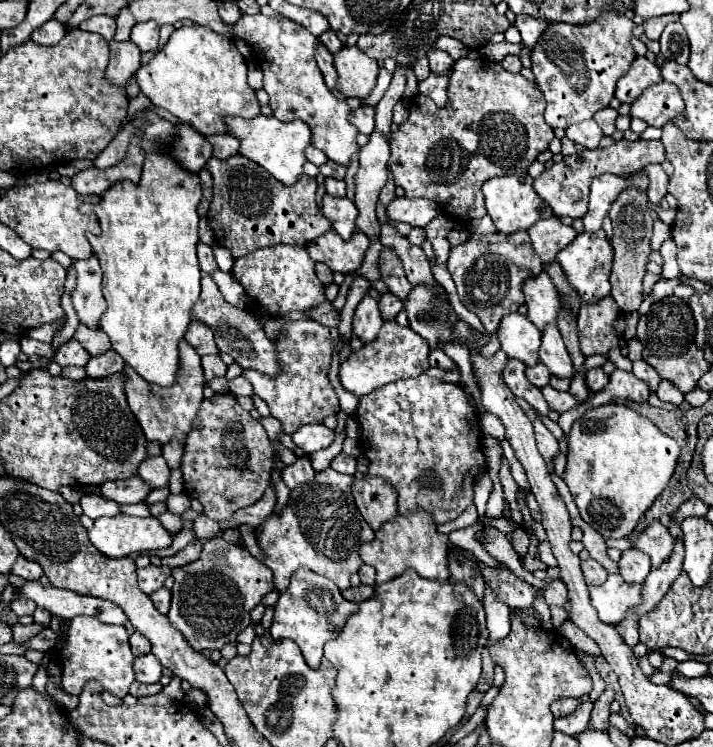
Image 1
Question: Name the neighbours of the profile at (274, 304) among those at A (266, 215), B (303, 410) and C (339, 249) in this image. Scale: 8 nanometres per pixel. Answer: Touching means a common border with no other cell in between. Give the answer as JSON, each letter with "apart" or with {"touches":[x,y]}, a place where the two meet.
{"A":{"touches":[269,246]},"B":{"touches":[282,332]},"C":{"touches":[309,254]}}

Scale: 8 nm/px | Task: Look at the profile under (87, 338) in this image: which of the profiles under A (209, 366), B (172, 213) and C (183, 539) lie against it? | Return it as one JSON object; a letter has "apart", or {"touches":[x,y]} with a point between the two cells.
{"A":"apart","B":{"touches":[107,335]},"C":"apart"}

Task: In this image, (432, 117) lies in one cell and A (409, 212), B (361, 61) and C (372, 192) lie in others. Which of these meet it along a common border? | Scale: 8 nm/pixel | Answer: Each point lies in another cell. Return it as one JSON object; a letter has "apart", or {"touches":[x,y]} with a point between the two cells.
{"A":{"touches":[426,198]},"B":"apart","C":{"touches":[388,159]}}

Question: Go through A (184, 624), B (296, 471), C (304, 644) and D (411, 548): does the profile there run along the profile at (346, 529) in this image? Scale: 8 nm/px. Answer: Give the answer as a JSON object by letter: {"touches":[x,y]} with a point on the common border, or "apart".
{"A":{"touches":[272,572]},"B":{"touches":[306,483]},"C":{"touches":[316,574]},"D":{"touches":[363,544]}}

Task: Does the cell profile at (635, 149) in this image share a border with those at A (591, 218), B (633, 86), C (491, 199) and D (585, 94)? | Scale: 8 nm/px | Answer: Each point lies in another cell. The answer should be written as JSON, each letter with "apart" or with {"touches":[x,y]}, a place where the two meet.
{"A":{"touches":[603,174]},"B":"apart","C":{"touches":[541,198]},"D":"apart"}

